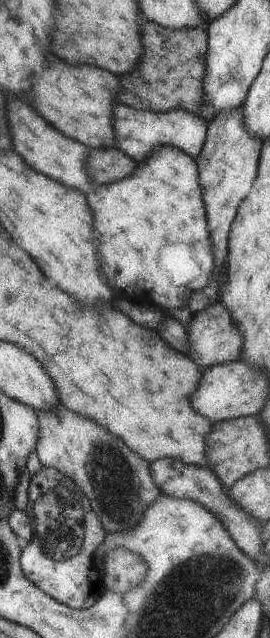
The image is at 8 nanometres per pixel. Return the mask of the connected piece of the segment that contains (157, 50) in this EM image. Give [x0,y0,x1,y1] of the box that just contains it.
[114,20,207,113]

